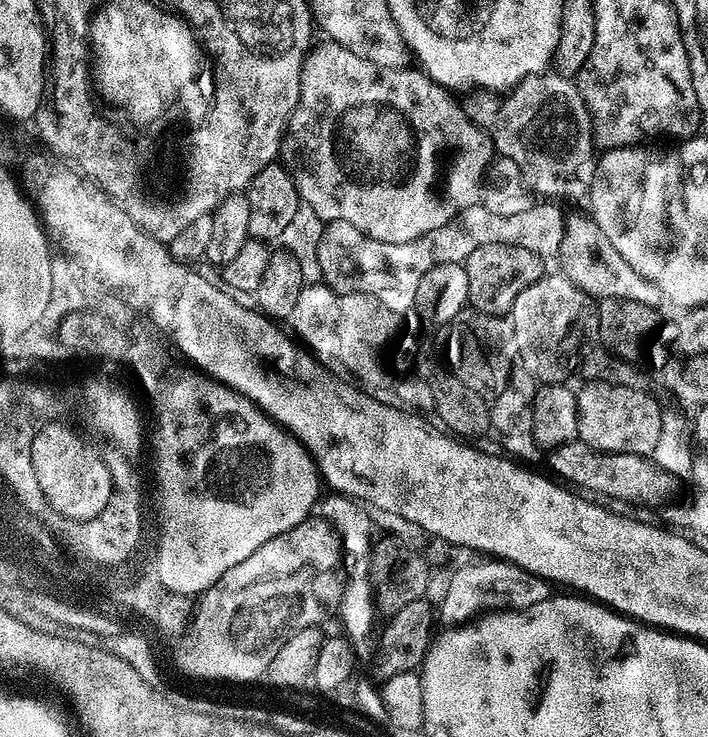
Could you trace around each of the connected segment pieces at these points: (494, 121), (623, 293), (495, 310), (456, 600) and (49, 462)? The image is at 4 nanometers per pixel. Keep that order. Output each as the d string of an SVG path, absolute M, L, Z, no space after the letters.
M555 74L527 76L496 109L484 104L485 93L473 91L462 103L469 116L486 129L497 153L518 162L524 182L544 198L587 197L596 173L597 149L592 139L592 119L579 87L569 77Z
M591 215L567 217L558 263L560 263L559 271L563 276L570 282L574 282L578 290L582 290L597 302L614 298L642 302L651 308L665 303L666 299L662 290L658 290L654 282L642 278L642 274L638 274L638 270L634 270L634 266L630 266L630 262L626 262L626 258L622 258L618 250L614 250L614 246L610 246L610 238L602 234L602 230Z
M478 246L470 258L464 260L466 278L470 285L469 305L479 312L508 316L514 306L514 298L546 274L545 257L534 254L534 250L525 250L523 246Z
M472 559L476 560L462 565L461 568L451 569L446 598L438 603L438 616L439 619L441 616L445 620L445 625L452 626L469 621L481 610L492 610L496 607L504 608L507 606L514 610L529 608L553 595L554 585L551 580L544 580L538 574L531 573L530 570L517 564L512 564L509 560Z
M64 422L45 424L37 430L33 442L33 472L36 484L41 487L46 502L52 511L64 516L68 520L94 519L103 513L106 504L110 502L112 482L110 470L103 464L100 453L86 443L84 436L79 431L67 428Z

